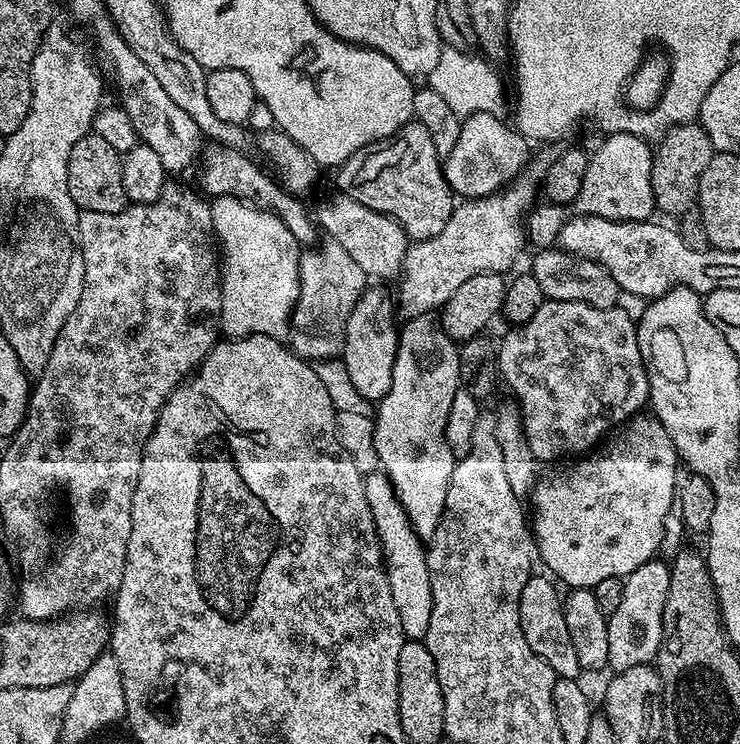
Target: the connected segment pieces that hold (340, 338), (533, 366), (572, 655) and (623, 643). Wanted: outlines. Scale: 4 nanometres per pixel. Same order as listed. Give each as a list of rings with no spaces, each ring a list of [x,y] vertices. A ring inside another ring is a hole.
[[[325,239],[317,248],[305,249],[299,260],[298,302],[290,321],[293,352],[310,362],[339,357],[344,349],[346,322],[367,286],[365,272],[338,242]]]
[[[545,299],[542,306],[538,306],[538,314],[530,318],[530,322],[517,324],[509,327],[508,333],[504,336],[504,341],[498,344],[498,376],[509,388],[511,395],[520,406],[522,422],[524,423],[524,433],[526,442],[530,442],[530,450],[534,450],[537,461],[560,460],[563,456],[568,458],[580,458],[593,451],[613,430],[625,424],[641,411],[640,408],[649,403],[648,399],[648,371],[642,362],[642,350],[638,346],[638,334],[636,333],[637,321],[626,314],[626,310],[621,308],[595,308],[586,302],[566,302],[565,300]]]
[[[534,574],[526,586],[522,586],[518,606],[522,634],[526,634],[530,650],[534,650],[534,654],[538,654],[538,658],[542,658],[542,662],[546,662],[546,666],[550,666],[550,670],[554,670],[559,679],[580,680],[582,673],[578,666],[578,653],[574,650],[574,642],[570,642],[570,630],[566,630],[564,601],[562,592],[559,592],[561,589],[547,575],[544,576]]]
[[[660,558],[647,560],[638,570],[623,577],[624,589],[618,610],[608,616],[610,634],[610,658],[608,668],[613,673],[630,670],[630,666],[652,664],[656,659],[664,637],[662,614],[666,606],[666,594],[670,590],[671,567]]]

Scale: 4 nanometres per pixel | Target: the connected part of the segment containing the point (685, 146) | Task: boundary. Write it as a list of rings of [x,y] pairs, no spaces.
[[[696,122],[670,129],[664,139],[655,145],[652,158],[652,197],[661,213],[664,211],[668,216],[679,218],[697,207],[702,170],[706,170],[706,162],[710,162],[713,154],[710,138]]]

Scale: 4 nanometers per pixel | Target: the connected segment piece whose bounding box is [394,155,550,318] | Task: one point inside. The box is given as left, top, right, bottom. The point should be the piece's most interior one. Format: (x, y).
(486, 235)

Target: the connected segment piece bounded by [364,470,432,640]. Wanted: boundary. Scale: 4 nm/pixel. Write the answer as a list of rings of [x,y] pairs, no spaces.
[[[377,470],[365,475],[364,485],[366,500],[370,502],[376,532],[380,535],[380,544],[384,551],[385,572],[388,574],[390,590],[394,594],[394,606],[398,606],[398,614],[402,618],[402,630],[409,640],[423,640],[426,630],[430,630],[432,609],[430,570],[425,545],[412,531],[412,523],[383,471]]]

